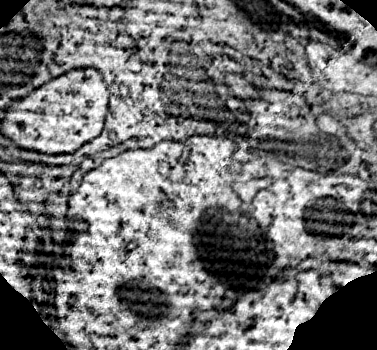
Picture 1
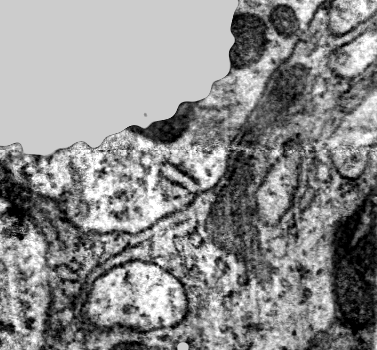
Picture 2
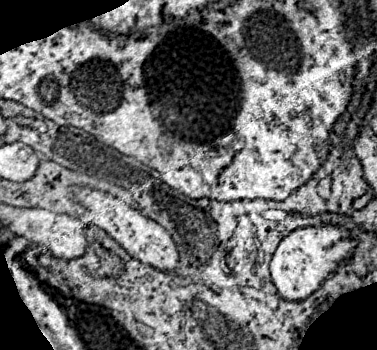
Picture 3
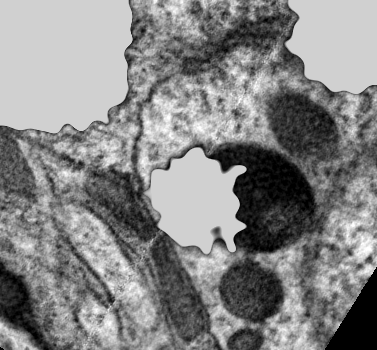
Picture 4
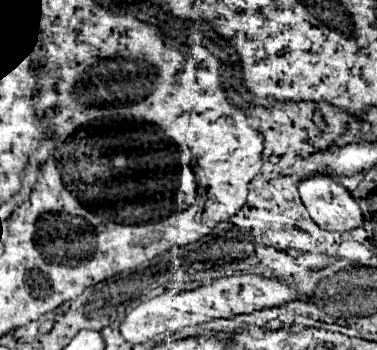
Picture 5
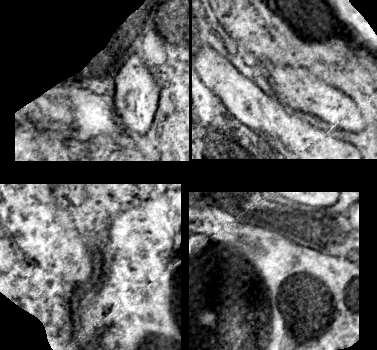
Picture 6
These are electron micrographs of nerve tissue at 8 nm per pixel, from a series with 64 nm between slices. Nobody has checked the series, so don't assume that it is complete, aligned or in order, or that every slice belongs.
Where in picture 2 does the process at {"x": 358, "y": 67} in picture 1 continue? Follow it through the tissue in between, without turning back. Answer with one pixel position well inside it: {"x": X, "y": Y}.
{"x": 349, "y": 146}

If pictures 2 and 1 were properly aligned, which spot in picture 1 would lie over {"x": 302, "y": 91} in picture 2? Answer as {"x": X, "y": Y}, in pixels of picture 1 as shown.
{"x": 332, "y": 141}

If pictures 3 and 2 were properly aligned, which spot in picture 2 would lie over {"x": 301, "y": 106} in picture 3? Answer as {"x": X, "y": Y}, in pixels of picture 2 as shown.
{"x": 74, "y": 162}

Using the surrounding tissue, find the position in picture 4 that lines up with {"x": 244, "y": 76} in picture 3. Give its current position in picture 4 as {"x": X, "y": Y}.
{"x": 262, "y": 146}

